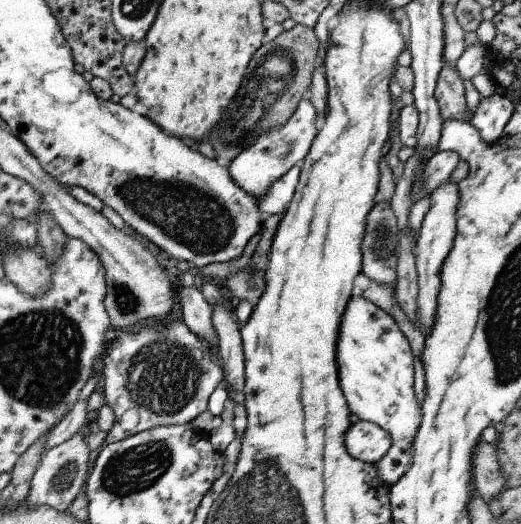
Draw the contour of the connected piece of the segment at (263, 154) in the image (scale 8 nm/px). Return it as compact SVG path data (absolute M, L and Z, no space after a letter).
M304 98L298 103L291 117L279 129L268 130L230 162L228 174L231 179L245 192L254 198L261 198L270 185L277 181L295 162L303 161L311 142L317 133L315 129L315 109Z

